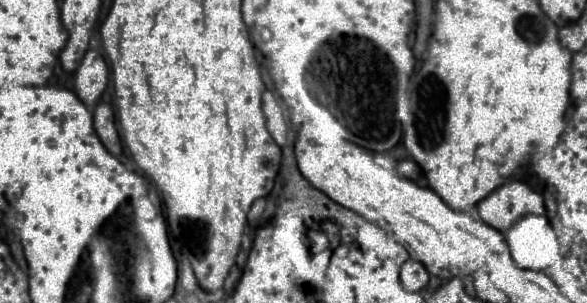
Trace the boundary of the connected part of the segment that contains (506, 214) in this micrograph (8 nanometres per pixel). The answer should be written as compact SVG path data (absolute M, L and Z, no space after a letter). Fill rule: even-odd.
M507 181L481 199L477 211L487 225L505 233L525 213L545 215L545 203L543 197L523 181Z

